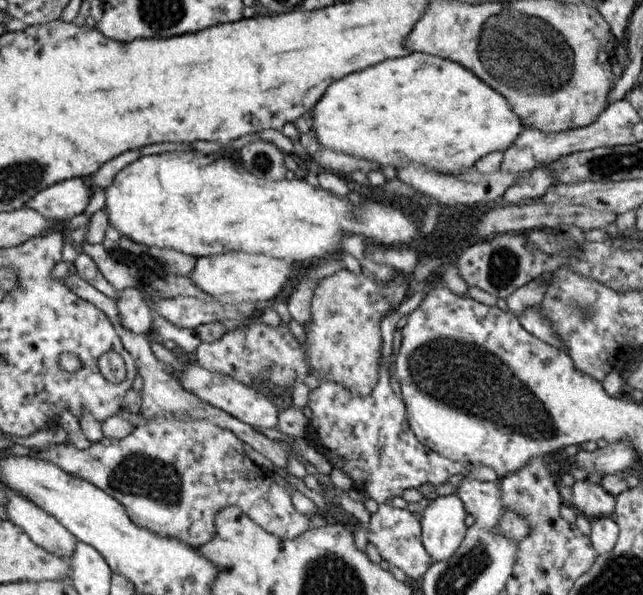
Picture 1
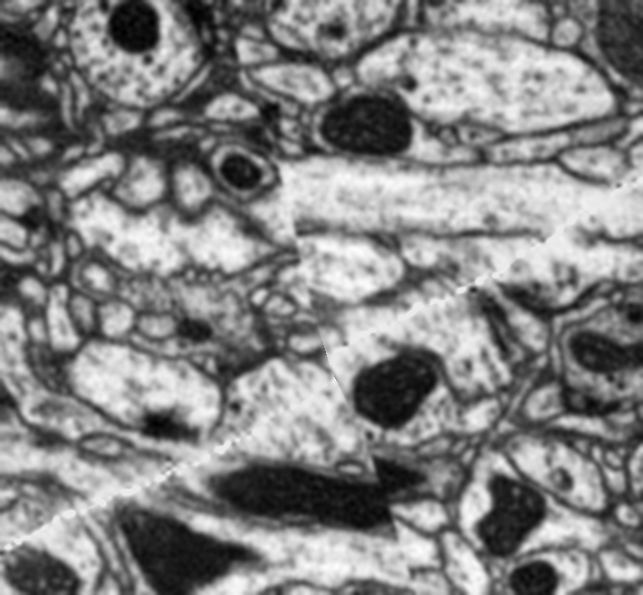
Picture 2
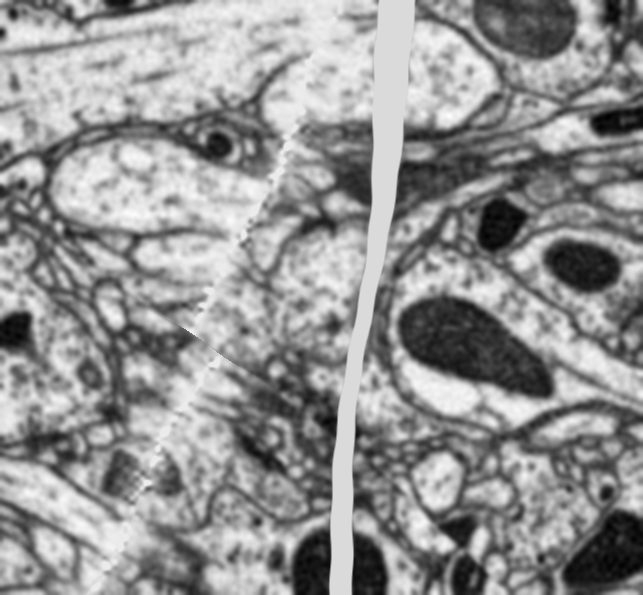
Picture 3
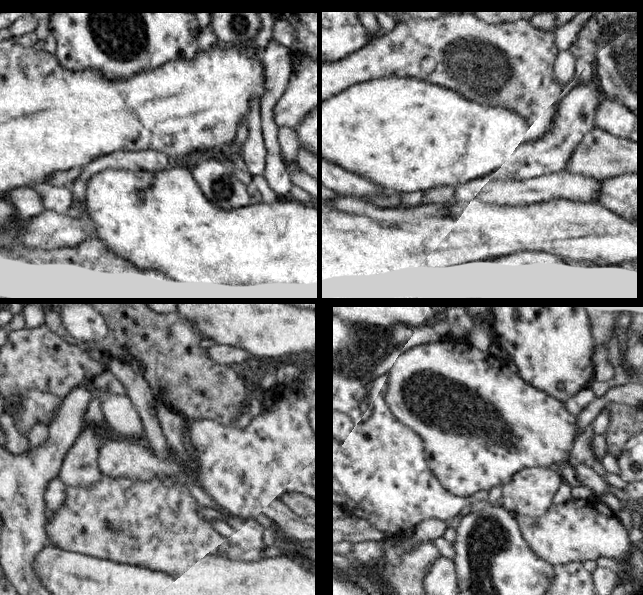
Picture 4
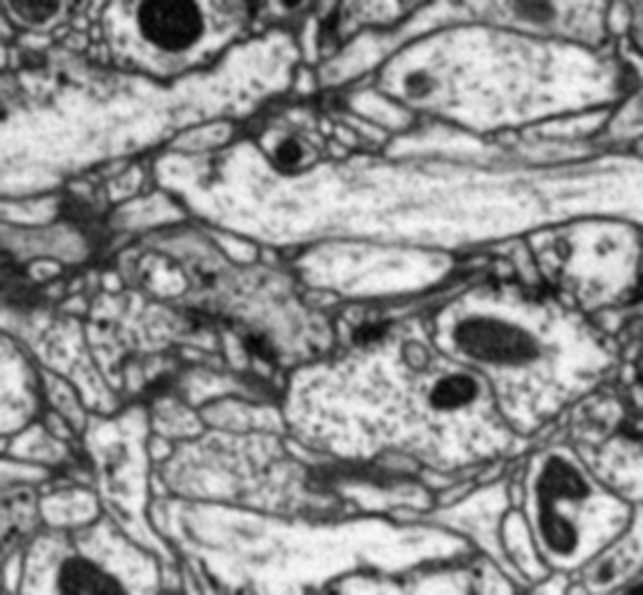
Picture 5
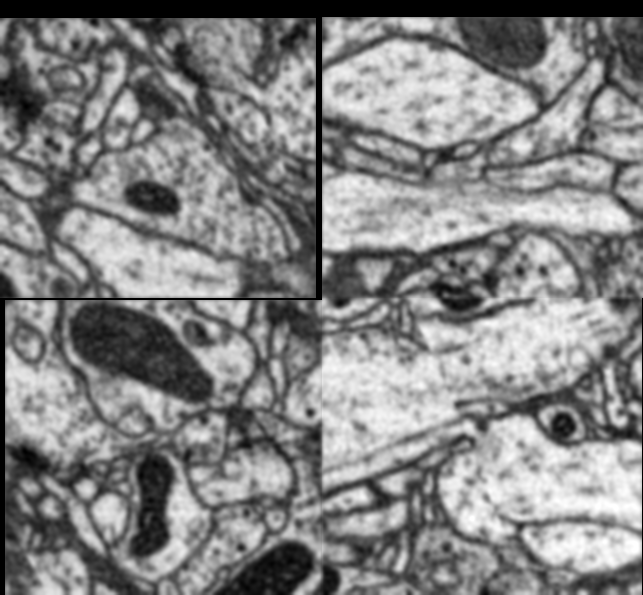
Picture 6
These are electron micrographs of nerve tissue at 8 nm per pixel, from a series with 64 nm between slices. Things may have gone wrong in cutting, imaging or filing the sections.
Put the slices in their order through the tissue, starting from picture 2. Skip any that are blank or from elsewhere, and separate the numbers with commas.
2, 5, 4, 6, 1, 3

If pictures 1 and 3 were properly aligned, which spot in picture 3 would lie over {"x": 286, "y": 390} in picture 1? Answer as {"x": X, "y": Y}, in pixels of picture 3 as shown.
{"x": 256, "y": 351}

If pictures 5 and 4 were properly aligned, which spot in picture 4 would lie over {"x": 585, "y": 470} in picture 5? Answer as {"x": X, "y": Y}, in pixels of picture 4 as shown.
{"x": 519, "y": 532}

